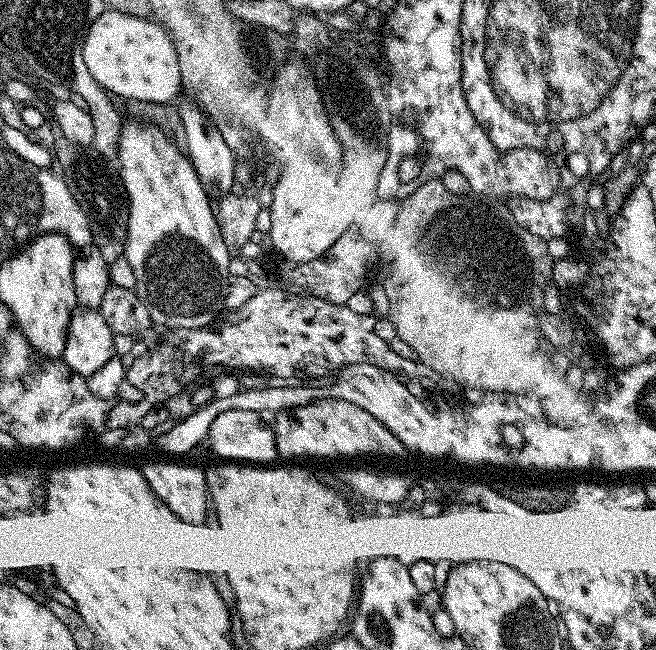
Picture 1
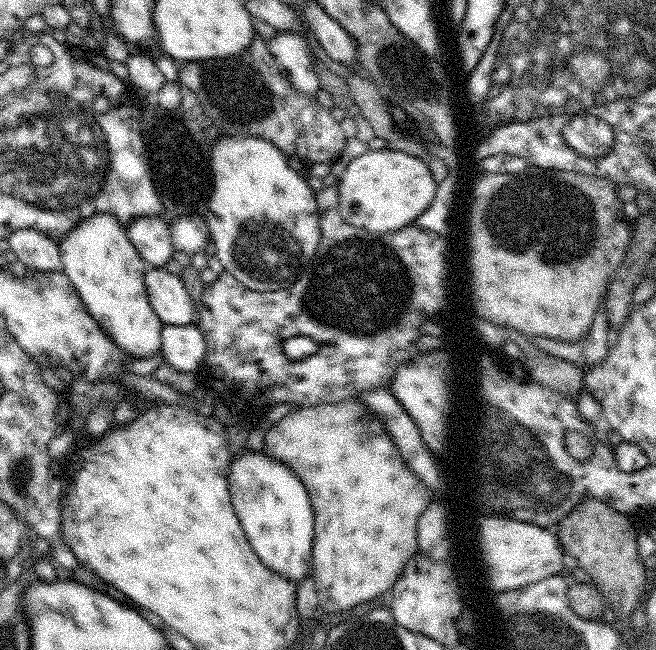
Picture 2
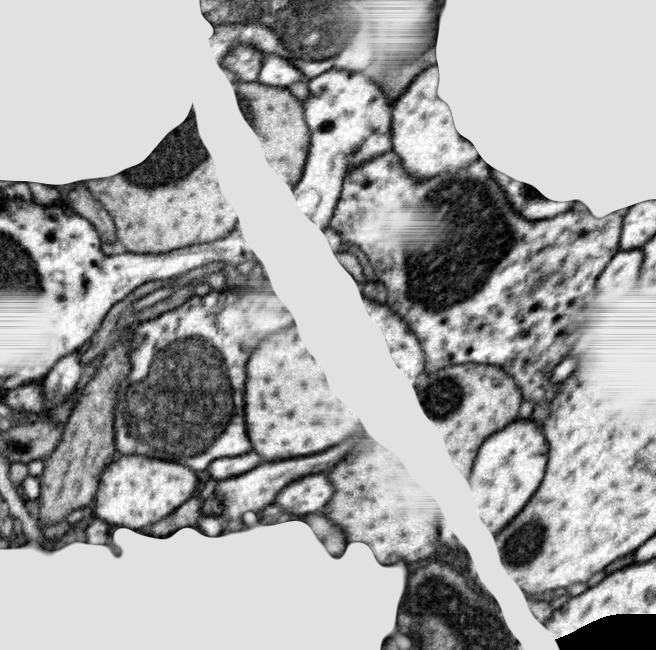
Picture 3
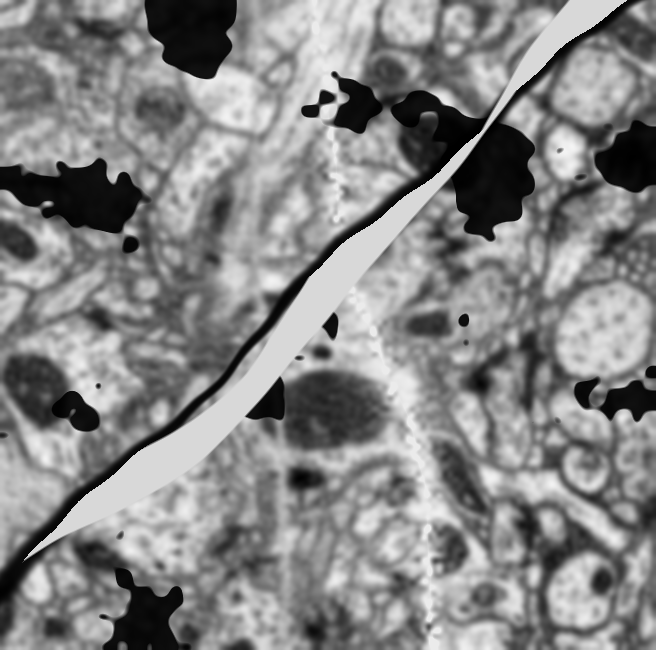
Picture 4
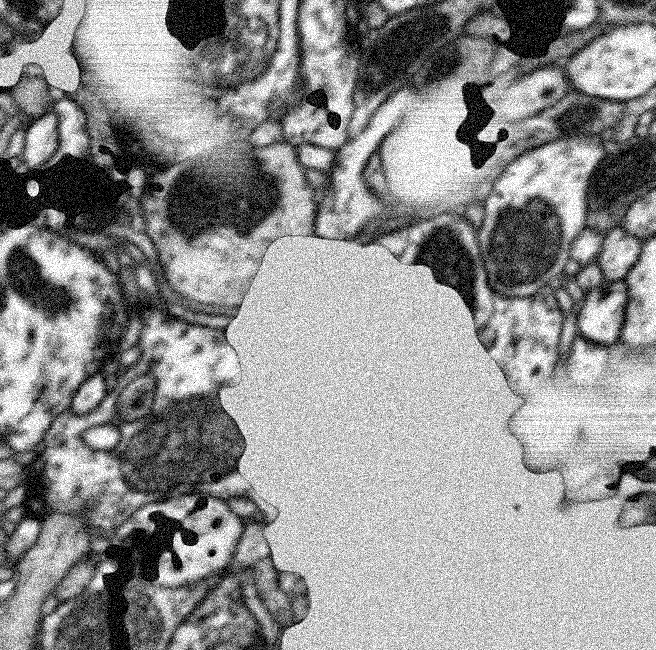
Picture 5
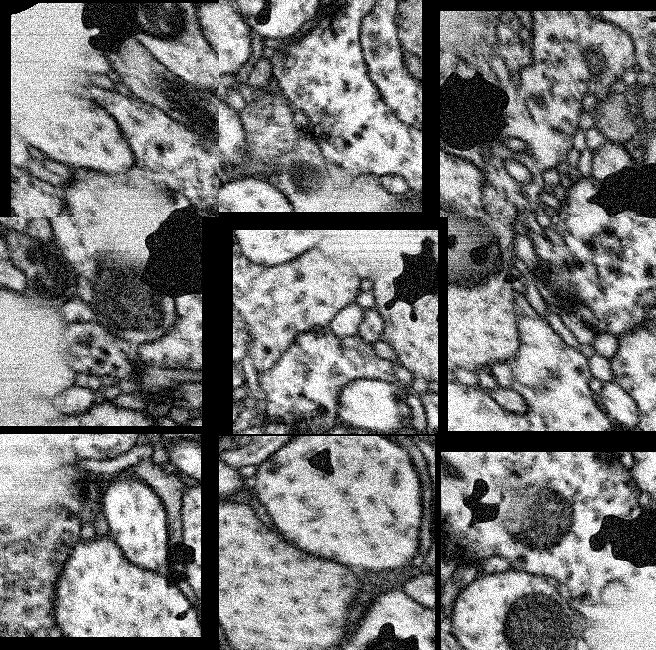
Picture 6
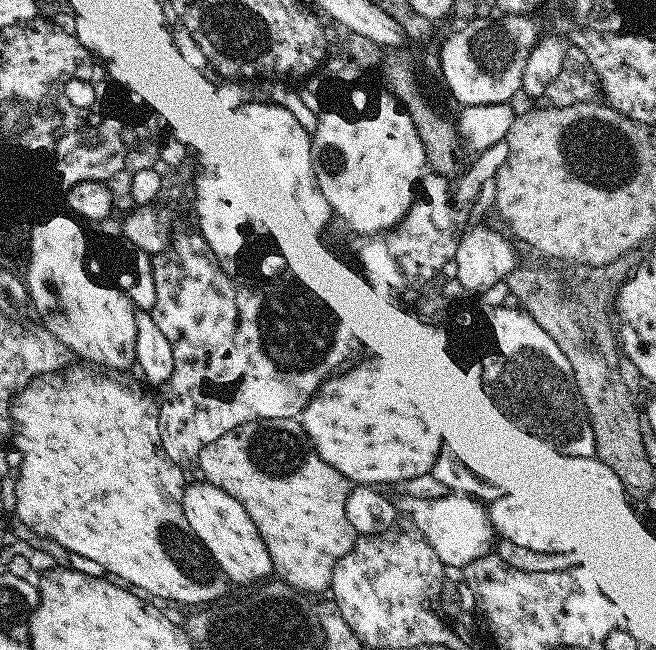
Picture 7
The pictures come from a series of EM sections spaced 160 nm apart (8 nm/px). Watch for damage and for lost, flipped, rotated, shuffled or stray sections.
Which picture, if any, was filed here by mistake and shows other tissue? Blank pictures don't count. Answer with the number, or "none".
4

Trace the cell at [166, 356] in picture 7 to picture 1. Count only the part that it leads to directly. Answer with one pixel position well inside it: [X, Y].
[108, 378]

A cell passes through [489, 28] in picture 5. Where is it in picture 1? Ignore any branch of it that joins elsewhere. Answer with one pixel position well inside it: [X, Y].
[273, 13]

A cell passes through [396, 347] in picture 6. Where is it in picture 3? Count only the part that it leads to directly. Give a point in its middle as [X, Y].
[178, 174]

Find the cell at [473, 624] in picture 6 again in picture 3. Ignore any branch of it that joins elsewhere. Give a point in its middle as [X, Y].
[136, 493]

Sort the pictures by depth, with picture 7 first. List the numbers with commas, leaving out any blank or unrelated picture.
7, 3, 2, 5, 1, 6

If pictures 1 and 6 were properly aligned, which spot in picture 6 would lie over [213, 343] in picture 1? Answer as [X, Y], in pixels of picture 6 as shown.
[184, 371]

